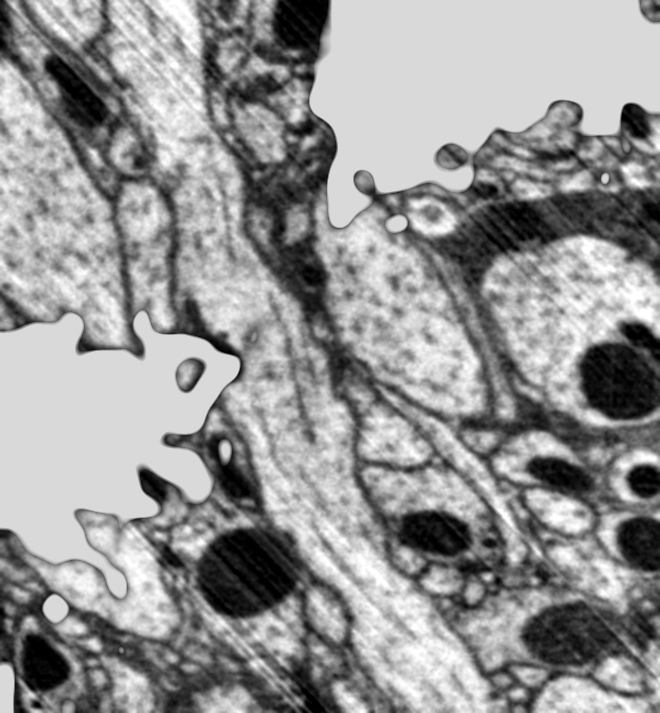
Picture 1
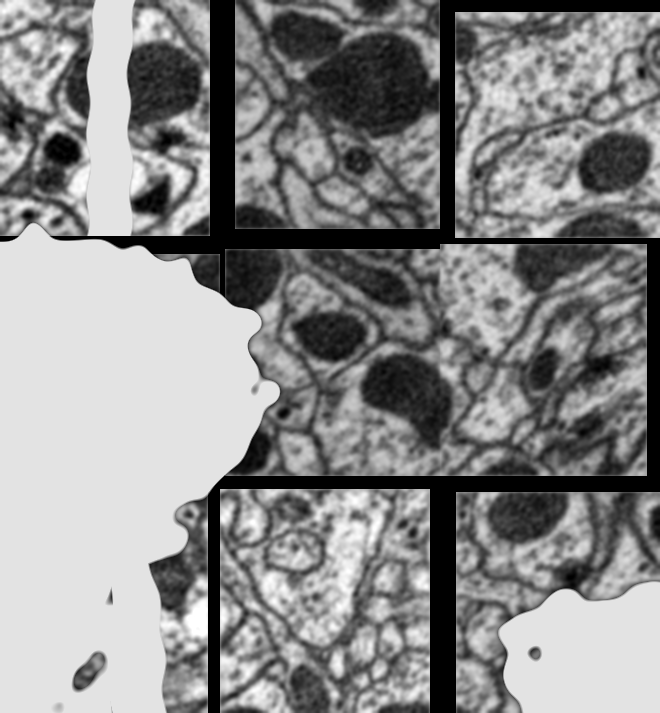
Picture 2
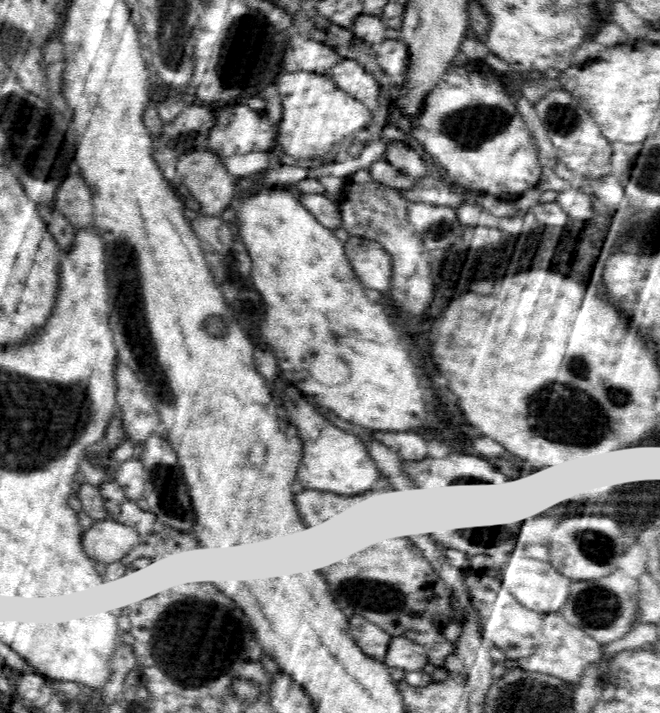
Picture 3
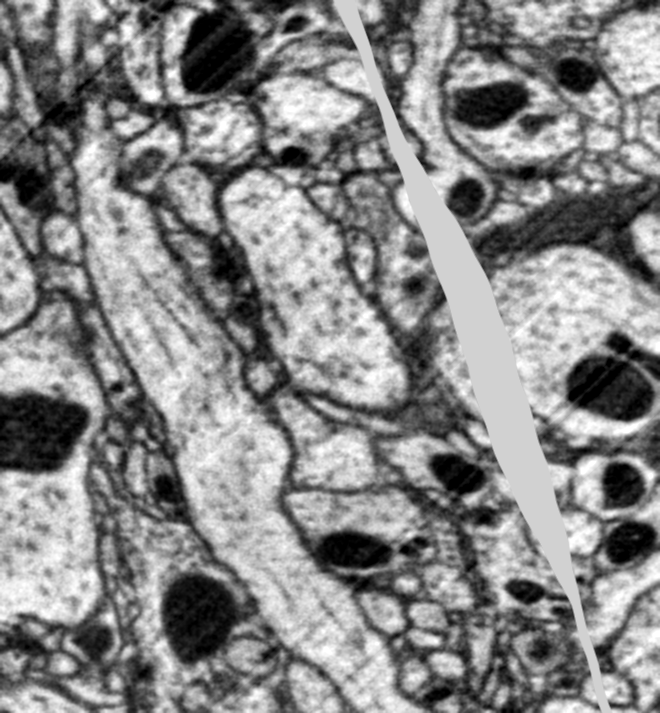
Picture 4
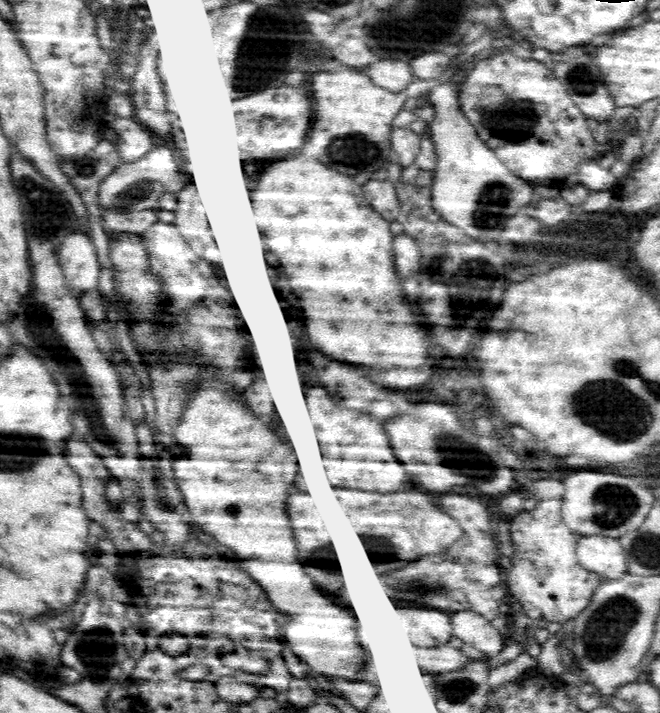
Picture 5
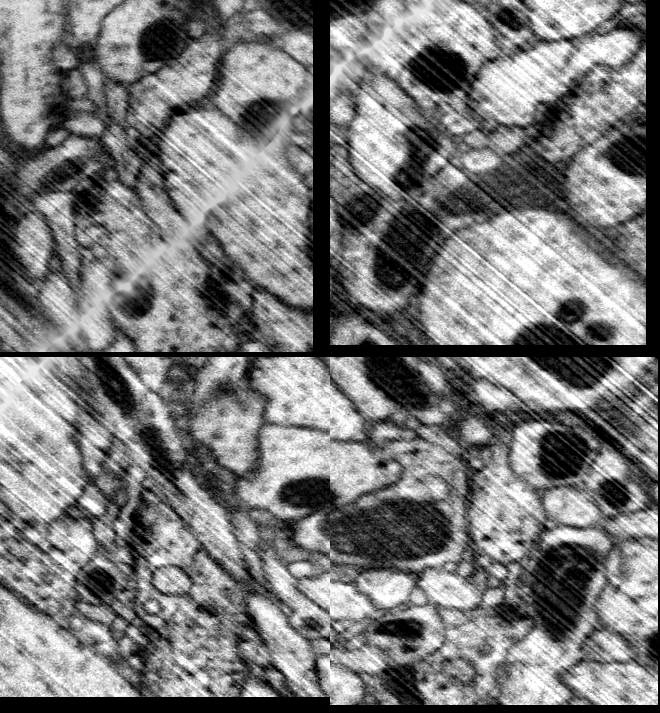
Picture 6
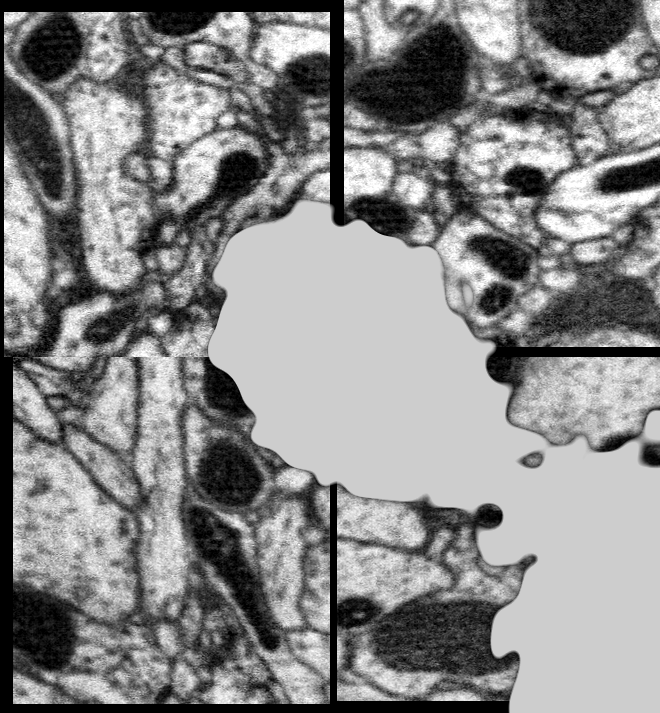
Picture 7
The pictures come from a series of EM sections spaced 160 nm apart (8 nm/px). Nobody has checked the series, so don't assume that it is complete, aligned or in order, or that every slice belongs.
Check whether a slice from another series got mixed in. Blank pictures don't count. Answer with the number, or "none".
2

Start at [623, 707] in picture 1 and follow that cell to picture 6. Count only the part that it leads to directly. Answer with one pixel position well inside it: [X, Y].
[628, 691]

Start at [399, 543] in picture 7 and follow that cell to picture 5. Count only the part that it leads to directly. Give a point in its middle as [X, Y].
[354, 452]

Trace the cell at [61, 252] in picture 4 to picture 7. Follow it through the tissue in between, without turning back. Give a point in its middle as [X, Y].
[111, 413]

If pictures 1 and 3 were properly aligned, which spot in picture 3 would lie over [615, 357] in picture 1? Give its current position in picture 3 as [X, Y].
[565, 385]

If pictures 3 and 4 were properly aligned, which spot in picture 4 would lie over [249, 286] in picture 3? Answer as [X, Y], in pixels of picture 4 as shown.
[253, 281]

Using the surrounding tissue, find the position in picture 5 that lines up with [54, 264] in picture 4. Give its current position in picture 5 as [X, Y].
[74, 264]

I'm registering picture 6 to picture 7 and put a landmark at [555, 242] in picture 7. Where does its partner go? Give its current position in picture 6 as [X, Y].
[466, 132]

